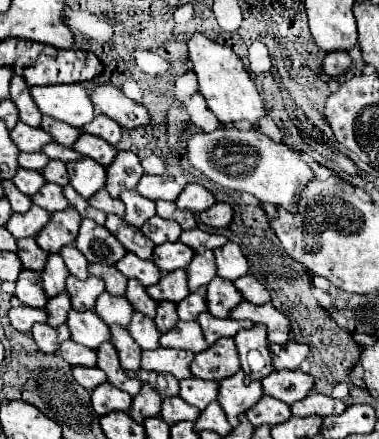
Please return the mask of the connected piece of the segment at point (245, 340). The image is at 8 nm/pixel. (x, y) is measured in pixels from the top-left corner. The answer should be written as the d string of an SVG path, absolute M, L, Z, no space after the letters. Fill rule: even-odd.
M253 325L251 329L241 329L237 335L235 335L235 345L237 345L237 351L239 351L239 357L241 357L241 369L245 371L245 375L249 375L251 379L263 379L265 375L269 375L273 371L273 365L271 365L271 355L269 355L269 349L267 349L267 329L263 325ZM249 351L259 351L265 359L265 367L263 371L259 373L253 373L247 365L247 353Z

